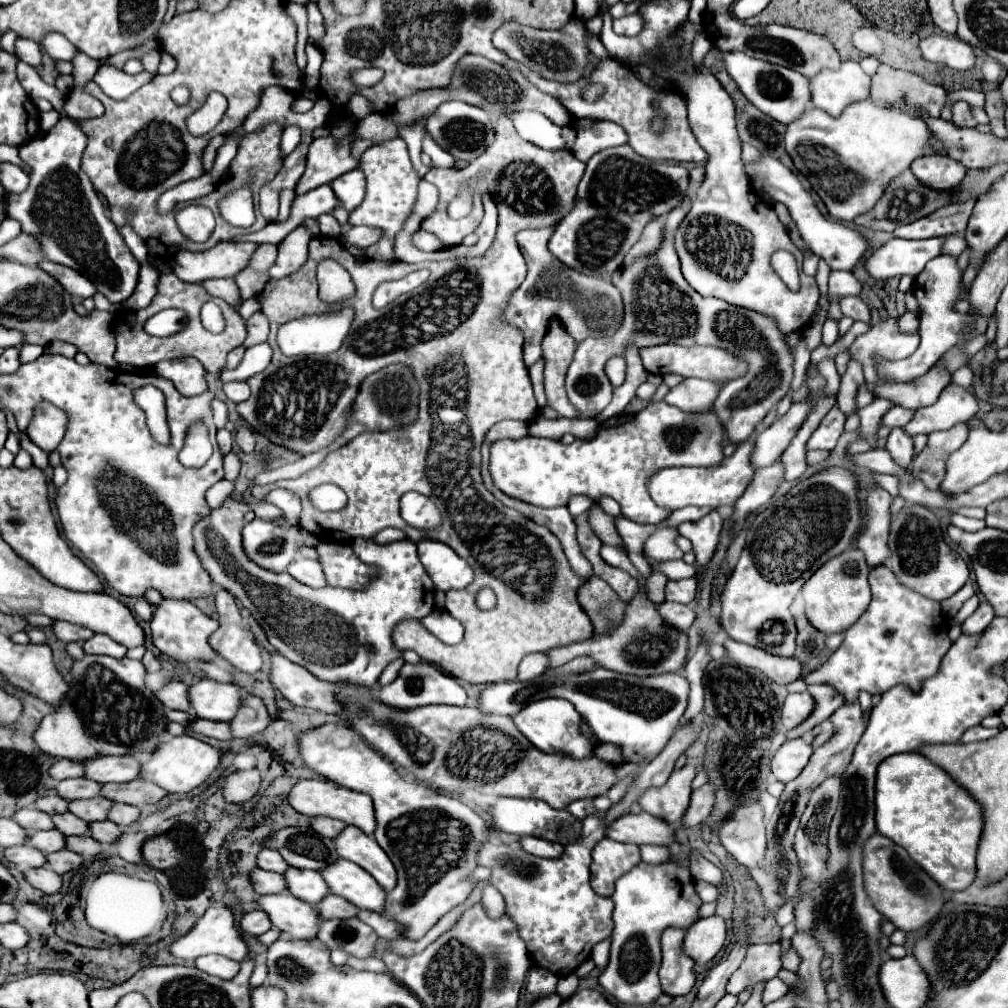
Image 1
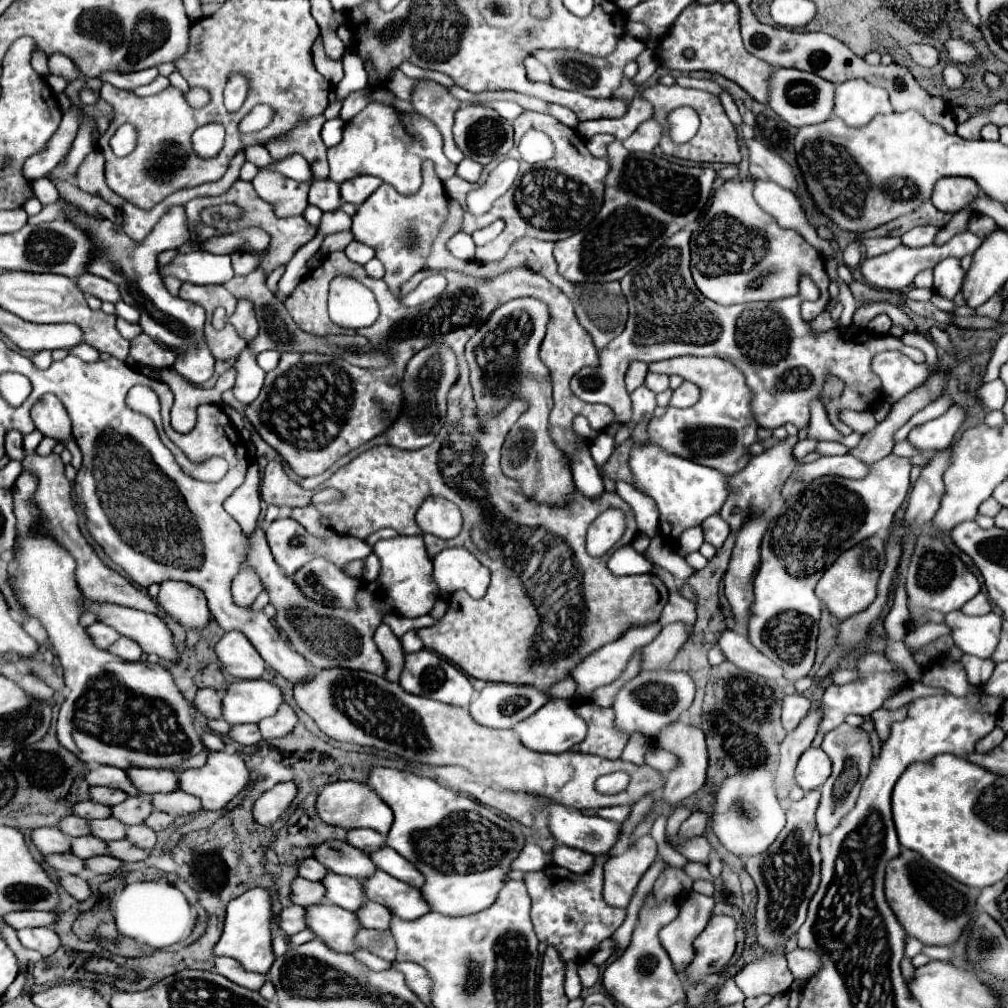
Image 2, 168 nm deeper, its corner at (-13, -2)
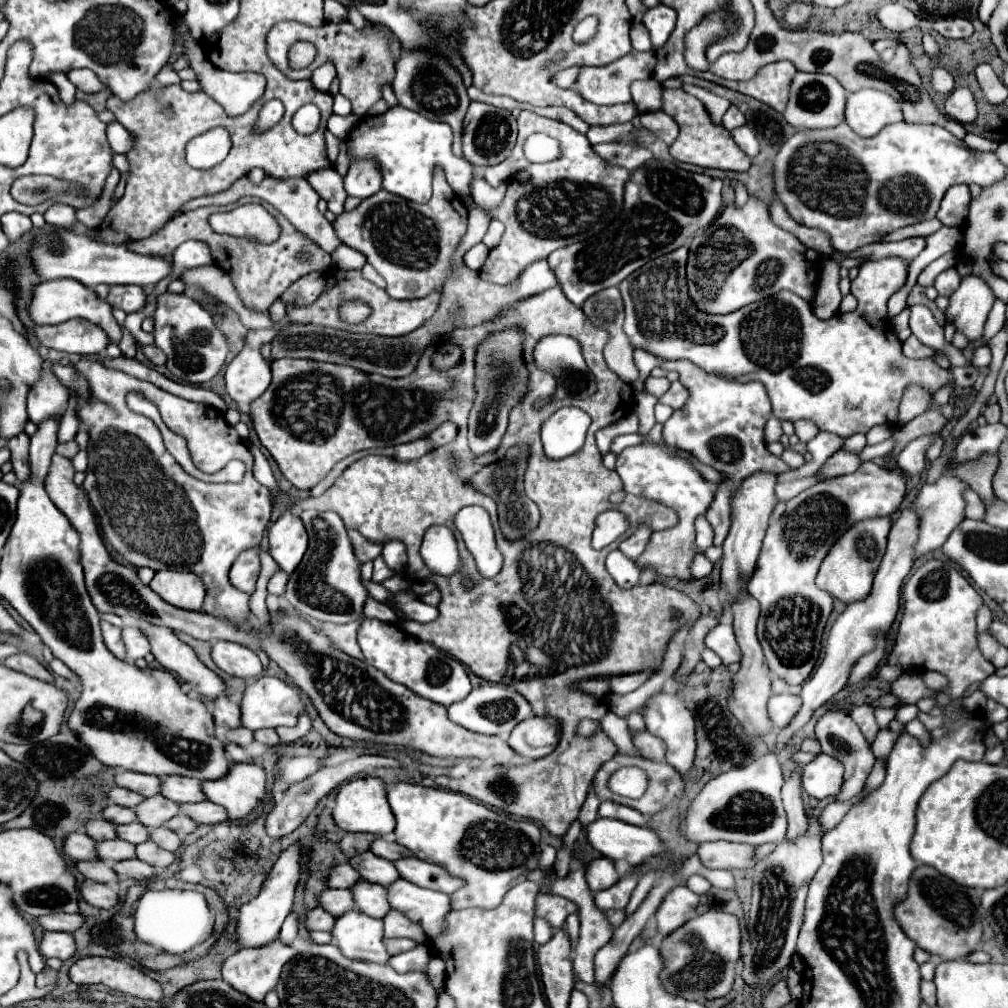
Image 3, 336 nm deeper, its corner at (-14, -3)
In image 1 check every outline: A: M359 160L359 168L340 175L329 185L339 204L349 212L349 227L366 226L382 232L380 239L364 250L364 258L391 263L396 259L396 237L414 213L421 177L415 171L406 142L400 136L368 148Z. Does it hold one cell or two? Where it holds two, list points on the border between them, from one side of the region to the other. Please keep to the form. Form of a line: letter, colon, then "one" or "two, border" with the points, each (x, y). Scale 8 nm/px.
A: two, border (359, 167), (363, 172), (365, 180), (364, 194), (361, 201), (349, 212)

